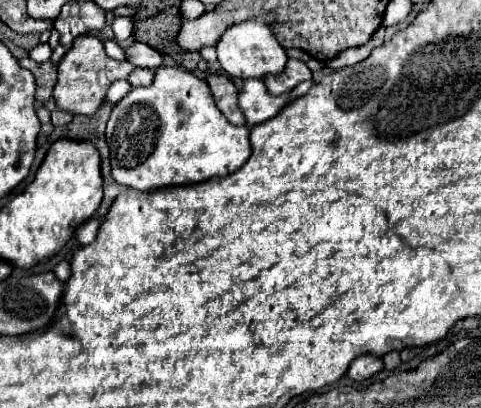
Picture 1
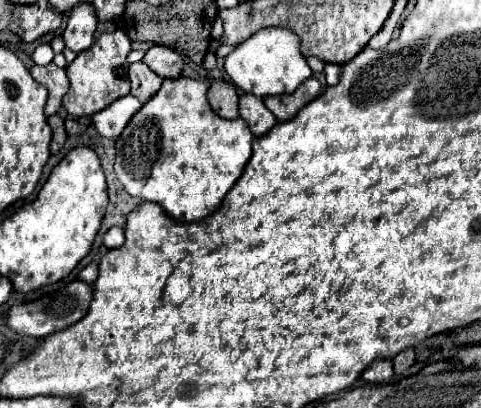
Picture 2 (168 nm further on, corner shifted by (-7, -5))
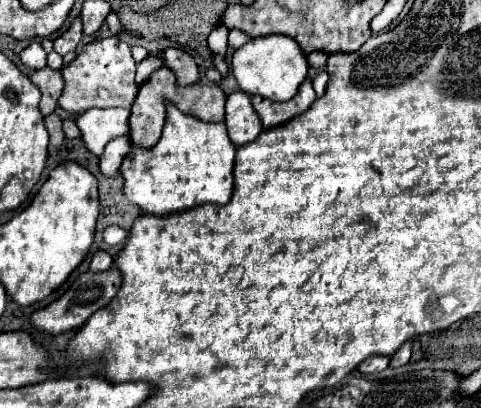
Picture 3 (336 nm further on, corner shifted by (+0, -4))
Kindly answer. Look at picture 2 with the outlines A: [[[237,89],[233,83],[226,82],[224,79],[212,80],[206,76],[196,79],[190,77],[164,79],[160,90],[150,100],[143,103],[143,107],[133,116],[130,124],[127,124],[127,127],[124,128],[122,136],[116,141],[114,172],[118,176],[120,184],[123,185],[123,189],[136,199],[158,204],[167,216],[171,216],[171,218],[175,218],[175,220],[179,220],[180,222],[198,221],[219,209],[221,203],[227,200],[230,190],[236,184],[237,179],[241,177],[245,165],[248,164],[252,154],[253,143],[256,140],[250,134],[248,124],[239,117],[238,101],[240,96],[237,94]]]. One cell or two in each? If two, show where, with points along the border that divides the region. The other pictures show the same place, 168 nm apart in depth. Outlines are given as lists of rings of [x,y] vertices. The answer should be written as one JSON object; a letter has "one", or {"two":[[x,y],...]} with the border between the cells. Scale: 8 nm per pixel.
{"A":{"two":[[213,80],[205,94],[210,107],[222,117],[229,119],[238,117]]}}

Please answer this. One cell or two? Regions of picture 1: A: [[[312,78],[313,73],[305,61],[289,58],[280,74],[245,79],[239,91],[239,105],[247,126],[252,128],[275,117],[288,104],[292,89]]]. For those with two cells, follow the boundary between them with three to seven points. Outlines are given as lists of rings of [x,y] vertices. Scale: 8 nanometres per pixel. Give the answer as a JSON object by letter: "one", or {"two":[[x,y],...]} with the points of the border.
{"A":{"two":[[263,78],[265,86],[273,94],[289,92]]}}

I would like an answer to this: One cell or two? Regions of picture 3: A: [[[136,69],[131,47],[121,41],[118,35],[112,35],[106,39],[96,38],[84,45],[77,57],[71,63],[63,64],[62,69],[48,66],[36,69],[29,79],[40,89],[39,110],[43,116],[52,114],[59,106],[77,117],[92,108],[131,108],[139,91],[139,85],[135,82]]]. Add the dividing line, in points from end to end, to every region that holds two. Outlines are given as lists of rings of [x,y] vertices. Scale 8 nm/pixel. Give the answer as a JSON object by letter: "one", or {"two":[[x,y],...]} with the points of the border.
{"A":{"two":[[60,70],[63,87],[57,100],[58,105]]}}

